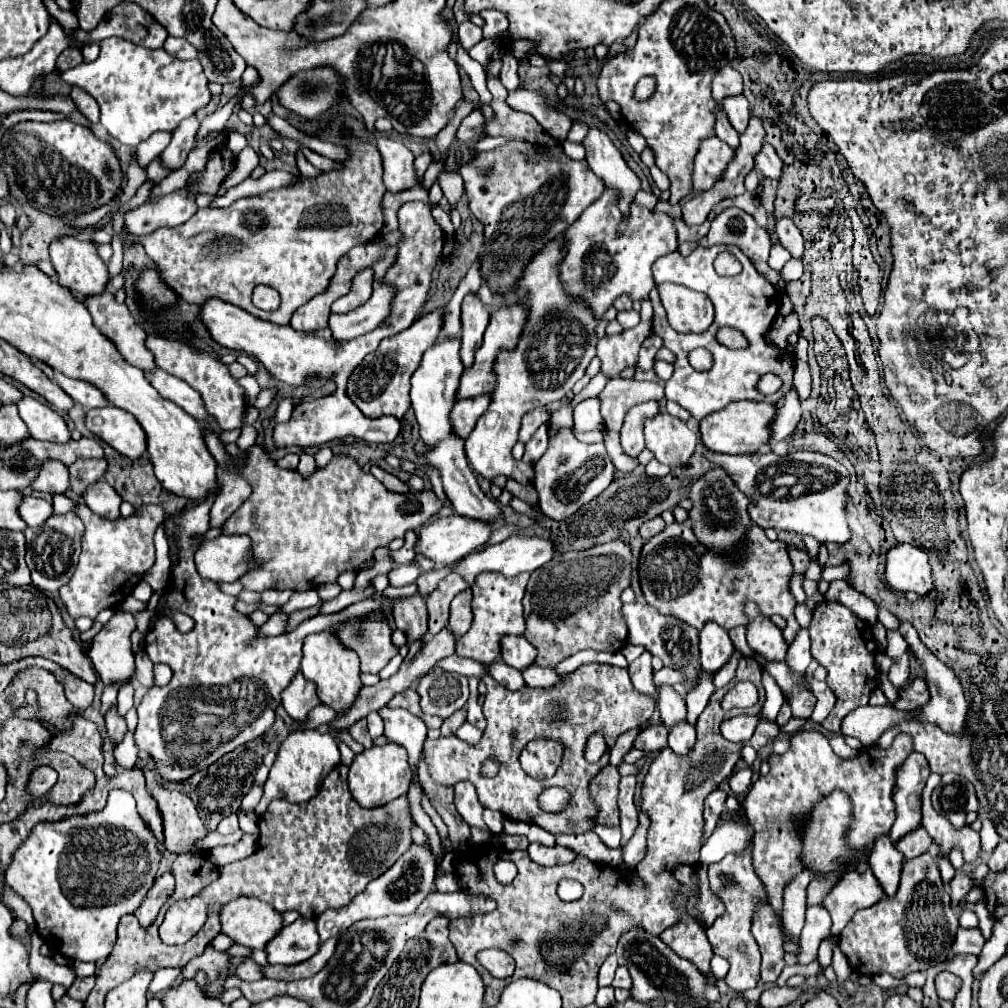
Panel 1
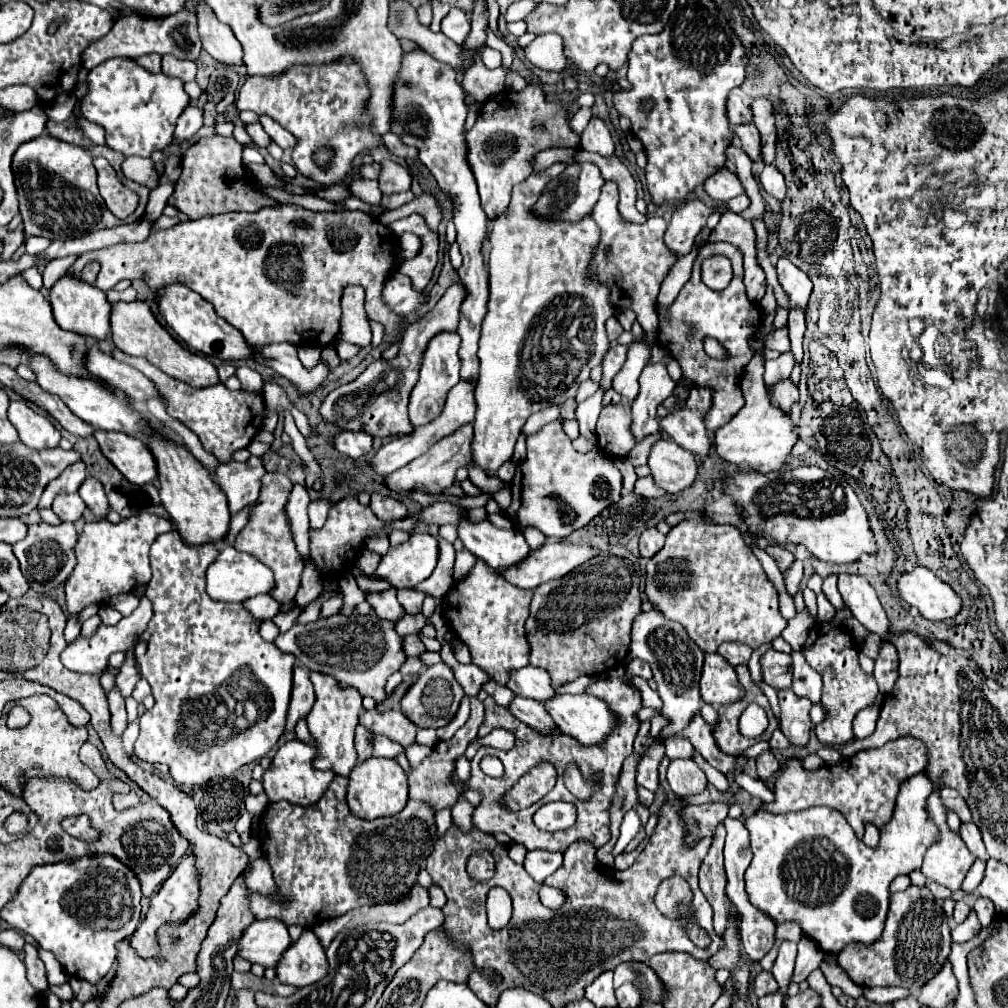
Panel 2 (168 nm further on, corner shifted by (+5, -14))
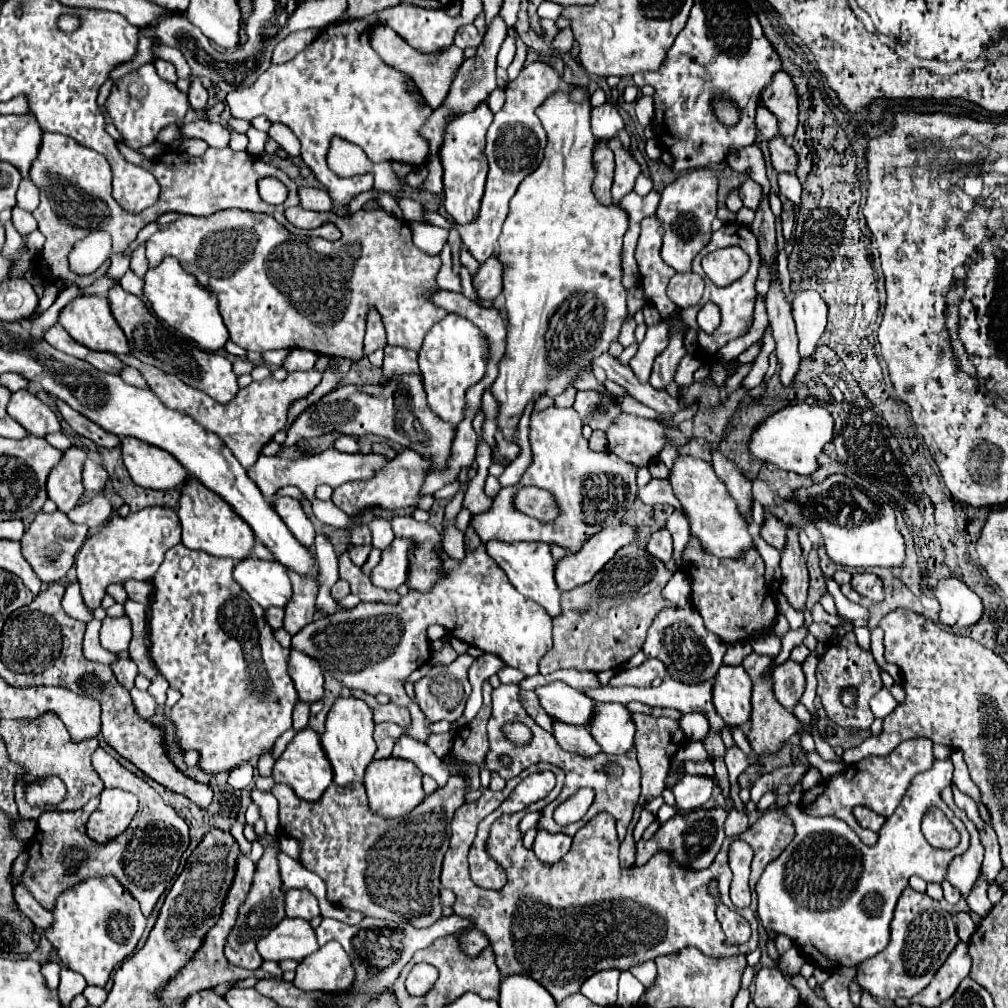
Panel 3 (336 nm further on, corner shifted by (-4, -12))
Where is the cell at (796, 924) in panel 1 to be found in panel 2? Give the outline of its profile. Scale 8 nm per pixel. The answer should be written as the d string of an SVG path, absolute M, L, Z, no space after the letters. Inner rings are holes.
M782 942L780 954L774 960L774 966L770 972L776 978L784 1000L788 998L788 986L790 986L790 978L794 972L794 960L796 960L796 944L794 942Z

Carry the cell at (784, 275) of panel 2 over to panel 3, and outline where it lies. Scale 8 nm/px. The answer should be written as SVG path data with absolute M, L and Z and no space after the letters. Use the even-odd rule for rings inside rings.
M795 290L791 308L797 326L799 354L801 358L809 358L825 330L827 304L817 290Z

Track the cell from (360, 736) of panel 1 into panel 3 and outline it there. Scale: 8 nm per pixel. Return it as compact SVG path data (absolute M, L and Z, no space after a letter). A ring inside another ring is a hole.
M375 724L375 742L377 742L375 758L391 756L393 744L401 734L403 734L403 730L395 724Z

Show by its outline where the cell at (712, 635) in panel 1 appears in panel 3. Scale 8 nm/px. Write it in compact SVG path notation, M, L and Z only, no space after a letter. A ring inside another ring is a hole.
M723 664L713 678L713 704L717 714L729 726L749 722L751 714L751 678L743 666Z

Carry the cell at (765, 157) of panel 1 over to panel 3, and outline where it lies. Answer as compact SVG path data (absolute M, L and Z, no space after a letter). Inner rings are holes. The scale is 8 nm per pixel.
M793 172L779 174L779 190L783 196L787 196L793 204L801 202L801 184Z

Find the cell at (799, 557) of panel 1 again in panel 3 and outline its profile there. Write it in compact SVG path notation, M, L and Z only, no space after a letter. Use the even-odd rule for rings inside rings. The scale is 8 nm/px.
M767 518L765 524L763 524L763 528L761 528L761 536L763 536L771 546L775 546L779 552L783 552L783 546L787 544L787 530L785 530L785 526L783 526L779 520Z

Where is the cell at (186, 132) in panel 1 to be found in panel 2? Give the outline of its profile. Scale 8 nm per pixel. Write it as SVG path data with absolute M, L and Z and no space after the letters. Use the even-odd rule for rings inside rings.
M188 104L186 110L182 112L182 116L178 118L178 126L176 126L176 140L184 142L188 138L192 138L198 130L202 128L202 110L194 104Z

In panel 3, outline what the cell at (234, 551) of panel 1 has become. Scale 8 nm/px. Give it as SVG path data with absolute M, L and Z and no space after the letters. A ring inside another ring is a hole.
M245 558L235 564L233 570L235 582L263 608L279 606L291 600L291 584L285 574L285 568L277 562L267 562L259 558Z

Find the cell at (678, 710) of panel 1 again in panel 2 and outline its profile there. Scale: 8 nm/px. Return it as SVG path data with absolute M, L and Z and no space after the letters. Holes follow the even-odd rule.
M666 738L666 756L670 760L674 758L688 758L692 760L694 758L694 748L688 740L682 740L682 738Z

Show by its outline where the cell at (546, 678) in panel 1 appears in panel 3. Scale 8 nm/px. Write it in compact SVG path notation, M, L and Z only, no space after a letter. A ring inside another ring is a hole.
M595 702L595 718L591 718L591 726L587 726L587 730L605 754L625 754L633 746L635 724L631 722L629 708L619 702Z

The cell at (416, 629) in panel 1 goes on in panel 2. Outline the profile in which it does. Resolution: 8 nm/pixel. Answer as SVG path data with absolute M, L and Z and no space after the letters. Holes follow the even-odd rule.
M388 588L384 592L366 592L366 602L380 618L398 620L404 616L404 608L396 600L396 588Z

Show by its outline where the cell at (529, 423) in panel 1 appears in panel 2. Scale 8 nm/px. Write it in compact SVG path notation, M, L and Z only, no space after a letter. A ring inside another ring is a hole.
M550 406L550 408L544 408L540 412L536 412L534 416L528 418L528 422L524 424L524 434L530 436L534 432L538 432L538 428L542 428L544 424L550 424L558 418L558 406Z

